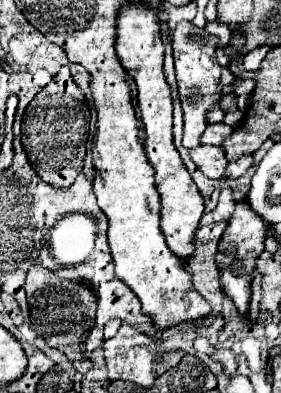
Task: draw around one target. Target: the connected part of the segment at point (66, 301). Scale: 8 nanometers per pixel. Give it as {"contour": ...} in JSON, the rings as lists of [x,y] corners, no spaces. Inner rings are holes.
{"contour":[[[34,264],[26,276],[26,296],[30,306],[30,322],[36,334],[42,336],[48,346],[64,352],[72,360],[74,368],[84,374],[90,368],[90,364],[86,364],[86,358],[80,350],[80,338],[94,328],[94,316],[96,316],[94,292],[86,284],[60,280],[52,270]]]}

